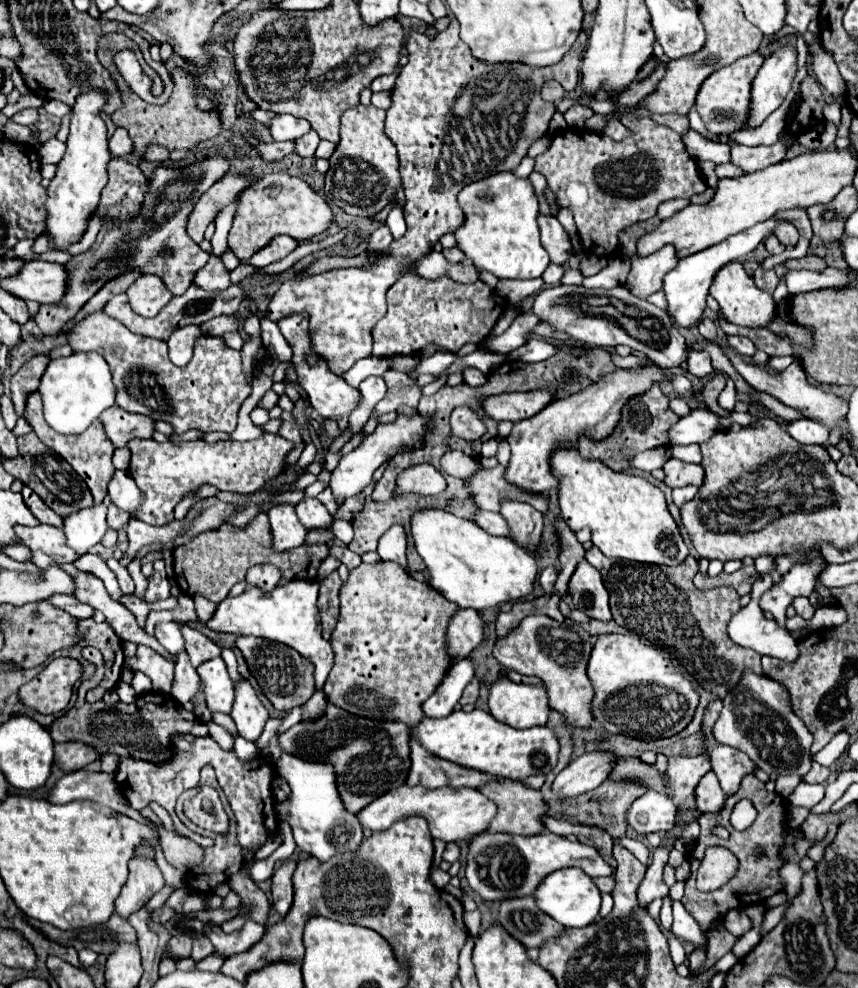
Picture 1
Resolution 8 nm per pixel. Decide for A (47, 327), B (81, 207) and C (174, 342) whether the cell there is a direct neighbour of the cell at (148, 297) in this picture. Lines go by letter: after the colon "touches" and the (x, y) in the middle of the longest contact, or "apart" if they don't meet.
A: touches (160, 278)
B: apart
C: apart

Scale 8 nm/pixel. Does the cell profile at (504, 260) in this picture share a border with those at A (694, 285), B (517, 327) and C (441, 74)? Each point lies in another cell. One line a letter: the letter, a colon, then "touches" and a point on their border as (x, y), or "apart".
A: apart
B: apart
C: touches (467, 185)

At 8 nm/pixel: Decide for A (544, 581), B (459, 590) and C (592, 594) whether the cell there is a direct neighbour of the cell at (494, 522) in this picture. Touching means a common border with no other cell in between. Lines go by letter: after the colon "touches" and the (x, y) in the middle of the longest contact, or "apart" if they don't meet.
A: apart
B: touches (488, 531)
C: apart

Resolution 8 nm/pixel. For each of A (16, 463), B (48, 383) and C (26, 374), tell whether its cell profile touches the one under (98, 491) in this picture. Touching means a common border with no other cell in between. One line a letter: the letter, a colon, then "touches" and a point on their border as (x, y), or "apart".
A: touches (67, 463)
B: touches (52, 427)
C: touches (25, 401)

